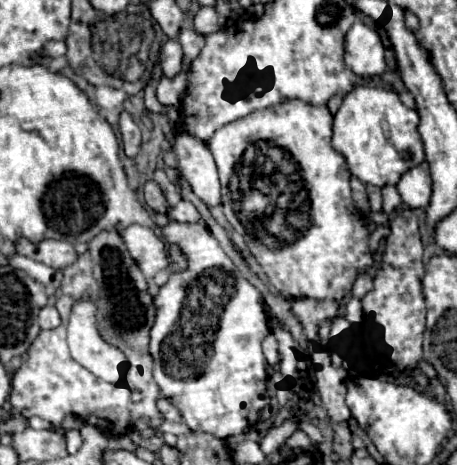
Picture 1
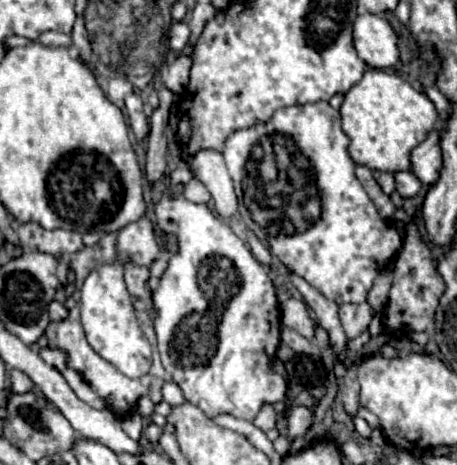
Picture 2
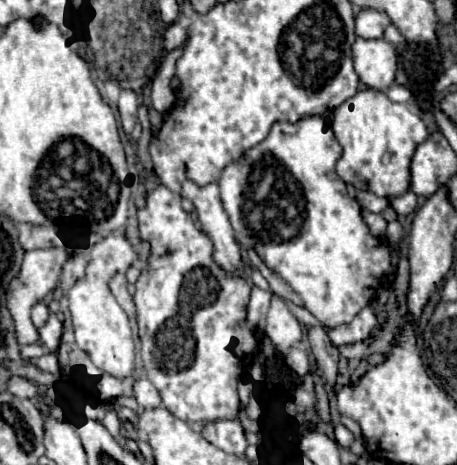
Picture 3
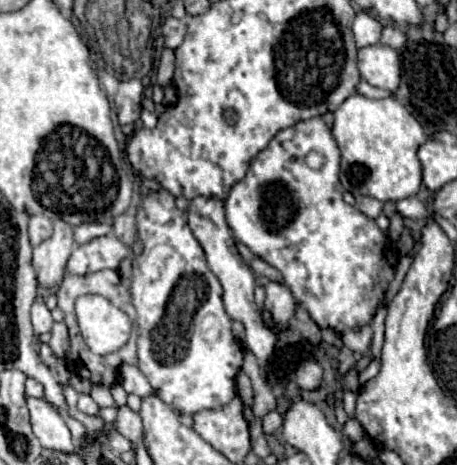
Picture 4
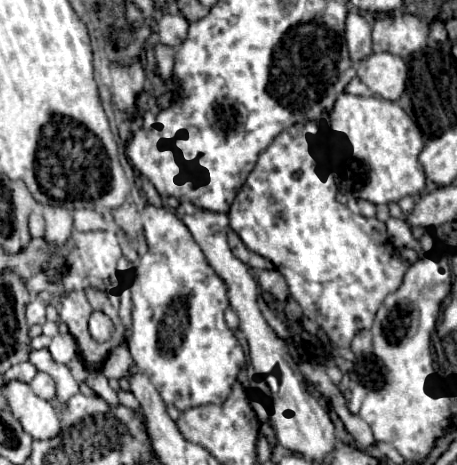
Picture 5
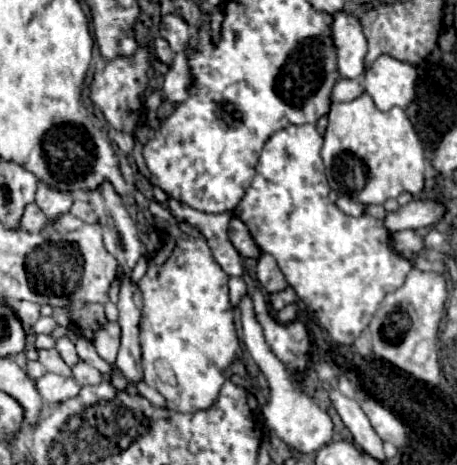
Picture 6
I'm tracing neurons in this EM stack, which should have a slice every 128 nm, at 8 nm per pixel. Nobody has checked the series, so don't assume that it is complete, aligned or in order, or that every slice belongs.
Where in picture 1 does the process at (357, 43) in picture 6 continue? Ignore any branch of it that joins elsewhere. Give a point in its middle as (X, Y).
(447, 152)

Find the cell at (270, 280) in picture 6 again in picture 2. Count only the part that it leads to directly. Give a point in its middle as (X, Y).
(294, 314)

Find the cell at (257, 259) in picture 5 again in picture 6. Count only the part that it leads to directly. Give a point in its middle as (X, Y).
(240, 237)

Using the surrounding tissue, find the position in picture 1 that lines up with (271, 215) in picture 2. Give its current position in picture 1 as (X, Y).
(260, 227)

